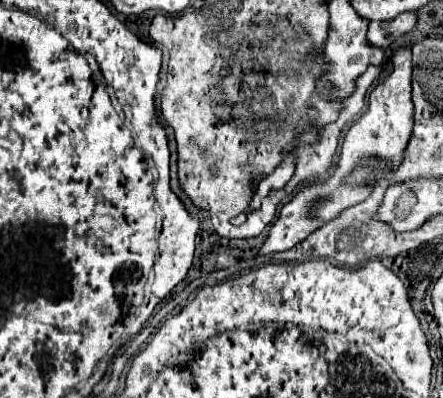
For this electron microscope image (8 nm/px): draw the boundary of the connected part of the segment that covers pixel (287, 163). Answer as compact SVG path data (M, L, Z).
M287 156L287 158L283 160L283 164L281 164L281 166L279 166L271 176L267 176L267 178L259 184L257 194L255 194L253 202L251 202L251 206L253 206L253 208L259 208L261 198L263 198L263 196L267 196L267 192L269 192L269 190L273 190L273 188L283 188L283 186L291 180L293 170L295 170L295 162L293 162L293 158L291 158L291 156Z

